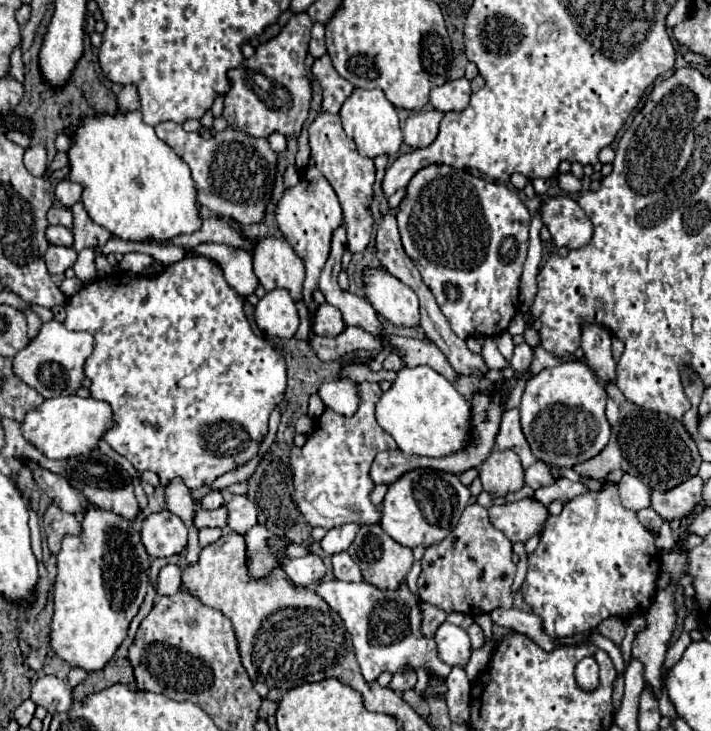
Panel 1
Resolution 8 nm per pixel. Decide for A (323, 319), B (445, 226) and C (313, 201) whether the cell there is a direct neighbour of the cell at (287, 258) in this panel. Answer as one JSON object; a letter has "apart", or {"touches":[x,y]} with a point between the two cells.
{"A":"apart","B":"apart","C":{"touches":[302,262]}}

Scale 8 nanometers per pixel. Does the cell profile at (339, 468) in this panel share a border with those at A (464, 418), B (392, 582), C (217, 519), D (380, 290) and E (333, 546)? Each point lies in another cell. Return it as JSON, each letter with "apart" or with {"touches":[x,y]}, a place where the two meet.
{"A":{"touches":[382,426]},"B":{"touches":[370,523]},"C":"apart","D":"apart","E":{"touches":[345,523]}}

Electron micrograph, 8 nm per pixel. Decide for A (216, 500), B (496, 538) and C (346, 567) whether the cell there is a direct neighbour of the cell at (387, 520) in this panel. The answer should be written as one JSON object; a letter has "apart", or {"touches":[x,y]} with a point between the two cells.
{"A":"apart","B":{"touches":[449,530]},"C":"apart"}

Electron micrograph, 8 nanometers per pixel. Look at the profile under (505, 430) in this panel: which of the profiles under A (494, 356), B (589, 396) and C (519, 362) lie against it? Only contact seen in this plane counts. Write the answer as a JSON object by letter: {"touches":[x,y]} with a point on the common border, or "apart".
{"A":"apart","B":{"touches":[525,436]},"C":"apart"}

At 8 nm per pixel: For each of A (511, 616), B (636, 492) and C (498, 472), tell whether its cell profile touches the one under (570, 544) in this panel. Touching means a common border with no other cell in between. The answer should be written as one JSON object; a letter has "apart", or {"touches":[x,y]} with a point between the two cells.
{"A":{"touches":[541,624]},"B":{"touches":[622,501]},"C":"apart"}

